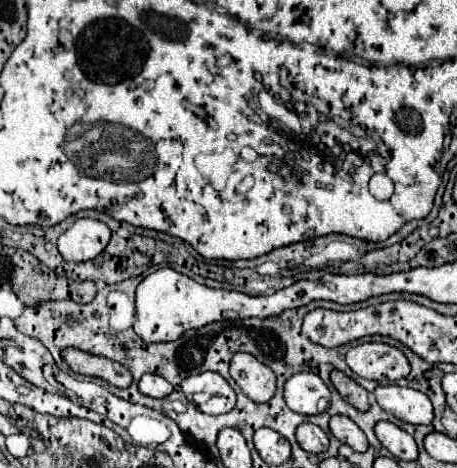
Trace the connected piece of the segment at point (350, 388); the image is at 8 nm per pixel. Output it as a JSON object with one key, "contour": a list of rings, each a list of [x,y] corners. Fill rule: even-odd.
{"contour":[[[337,369],[331,371],[331,383],[335,385],[335,389],[341,393],[341,397],[349,405],[353,405],[359,411],[367,411],[369,409],[369,399],[367,399],[369,393],[361,385],[357,385],[353,379],[349,379],[345,373],[341,373]]]}

